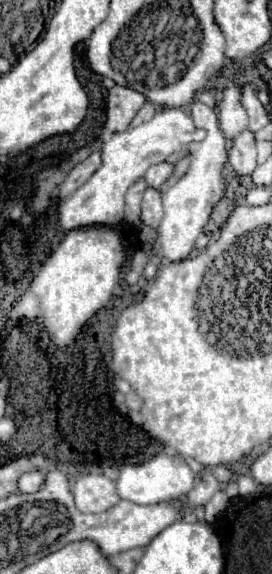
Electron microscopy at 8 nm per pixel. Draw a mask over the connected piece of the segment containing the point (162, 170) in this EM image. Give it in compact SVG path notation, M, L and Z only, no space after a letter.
M160 162L160 164L154 164L154 166L150 166L148 170L146 170L146 182L148 182L148 186L150 188L160 188L166 180L168 180L168 176L174 172L174 164L170 164L170 162Z

